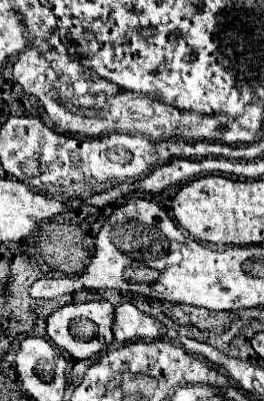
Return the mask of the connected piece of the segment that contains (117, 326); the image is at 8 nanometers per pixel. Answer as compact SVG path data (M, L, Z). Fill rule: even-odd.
M116 304L114 306L114 324L112 324L112 334L120 342L130 342L138 338L146 340L156 340L162 338L164 326L156 322L152 316L138 312L134 304Z

